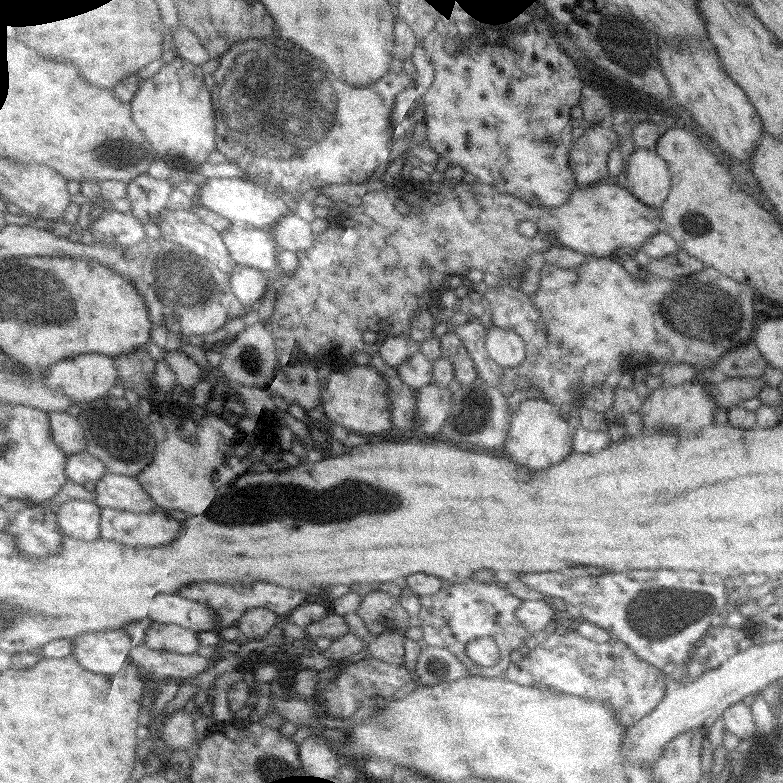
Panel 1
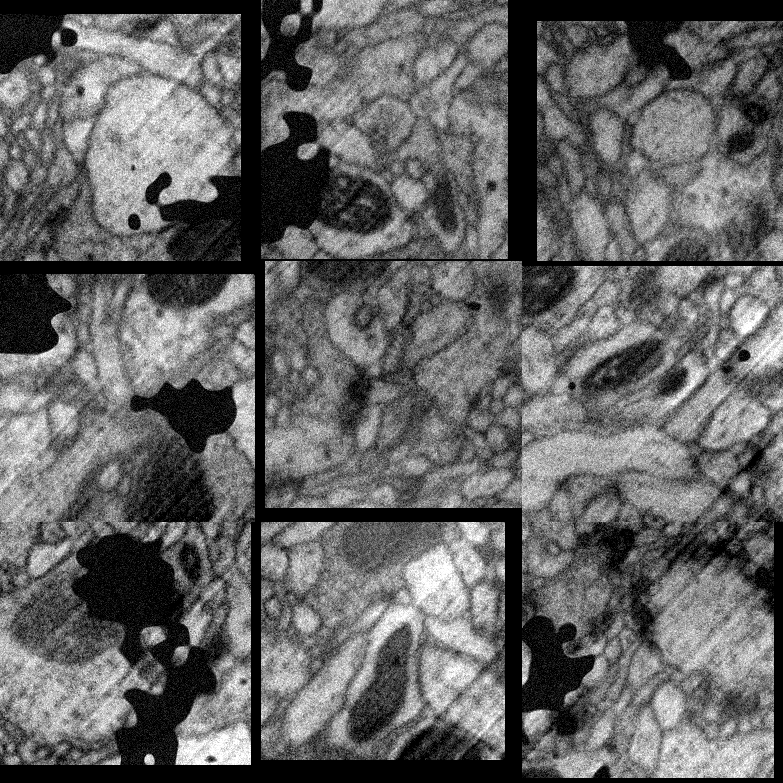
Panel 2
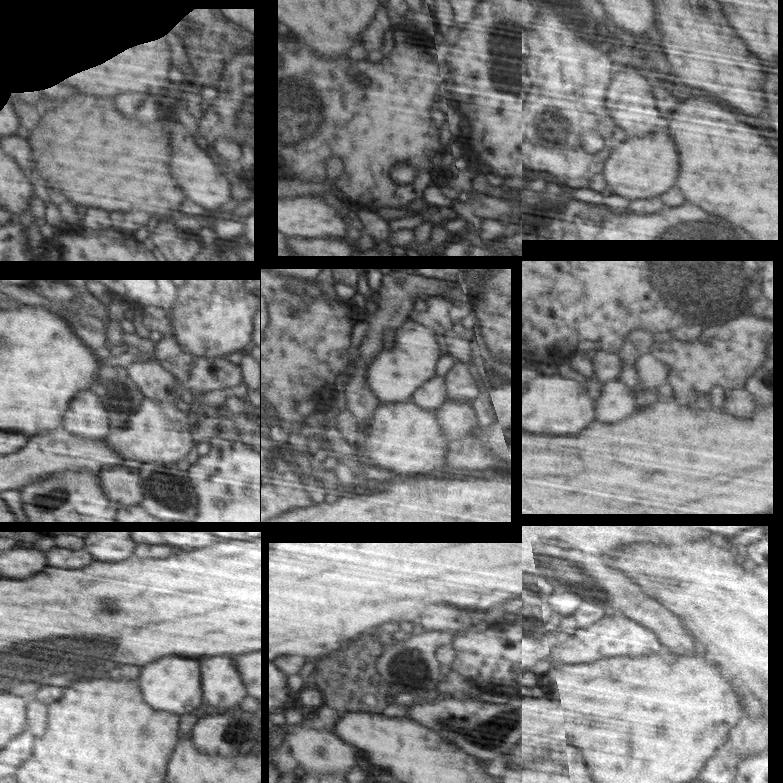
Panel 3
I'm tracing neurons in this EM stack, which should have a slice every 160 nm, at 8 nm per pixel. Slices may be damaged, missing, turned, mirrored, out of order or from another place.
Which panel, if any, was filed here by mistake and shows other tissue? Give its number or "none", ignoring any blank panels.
2

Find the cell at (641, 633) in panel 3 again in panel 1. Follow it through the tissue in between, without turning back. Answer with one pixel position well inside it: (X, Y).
(610, 672)

